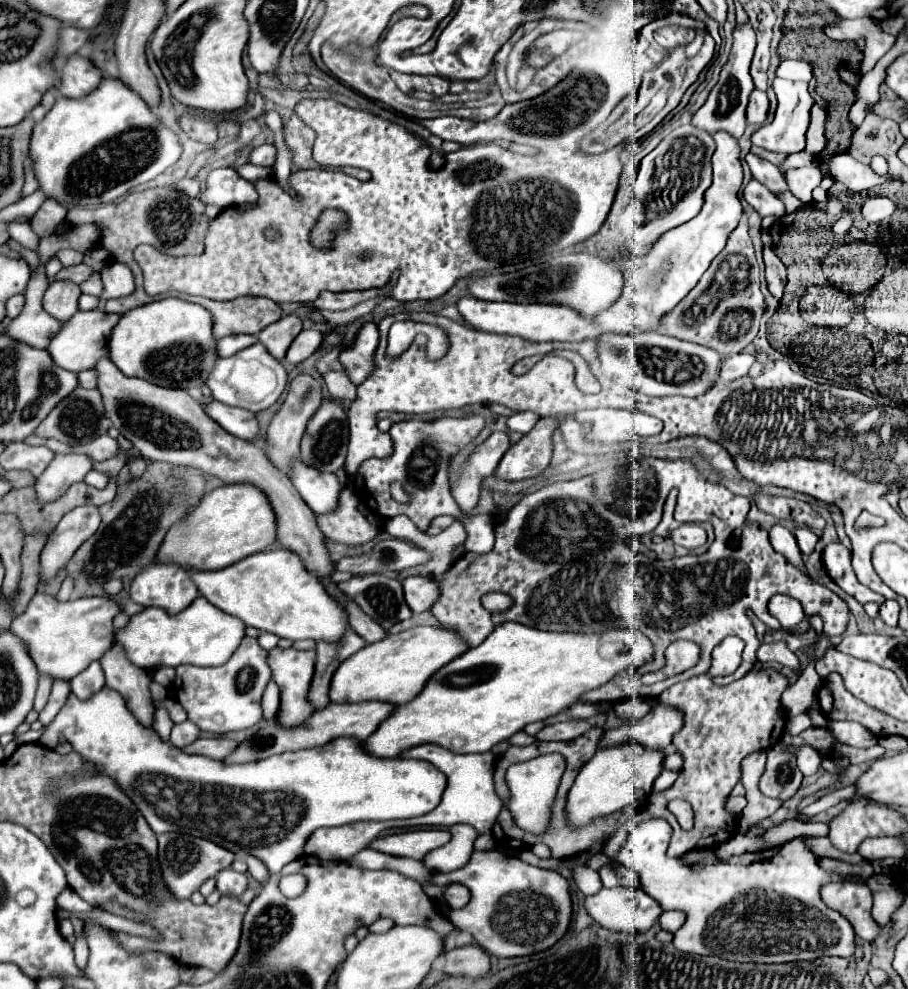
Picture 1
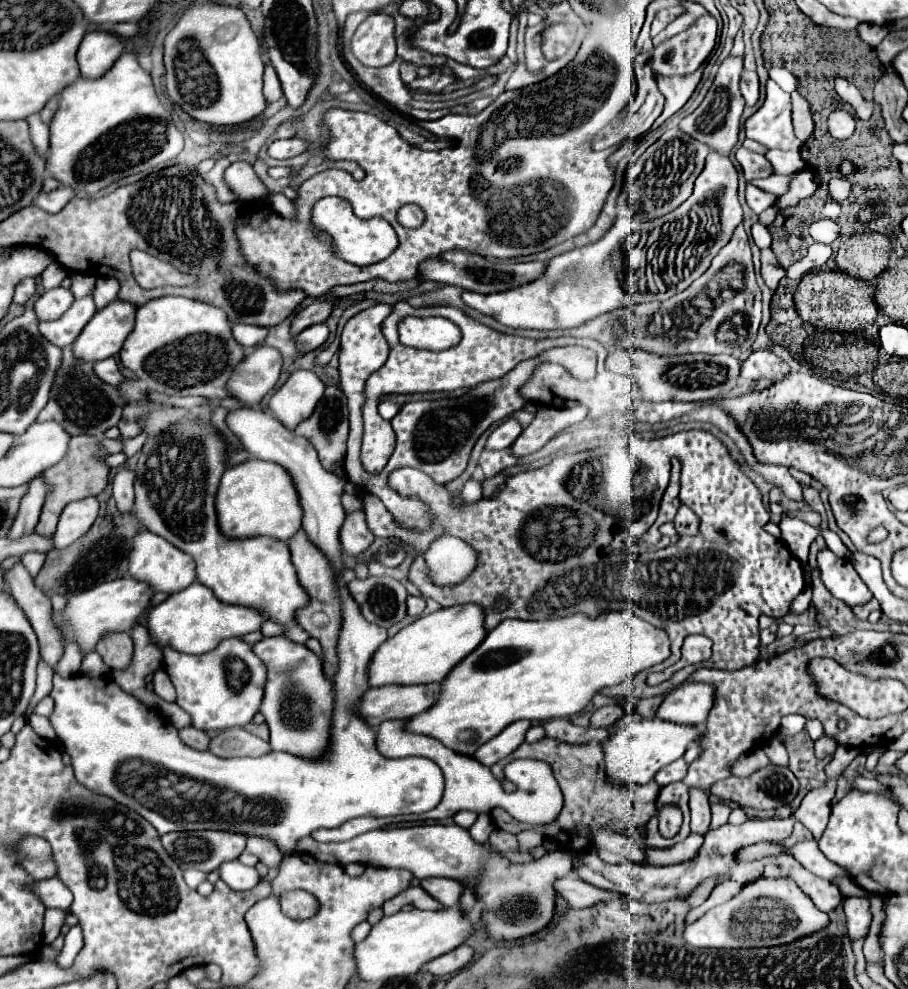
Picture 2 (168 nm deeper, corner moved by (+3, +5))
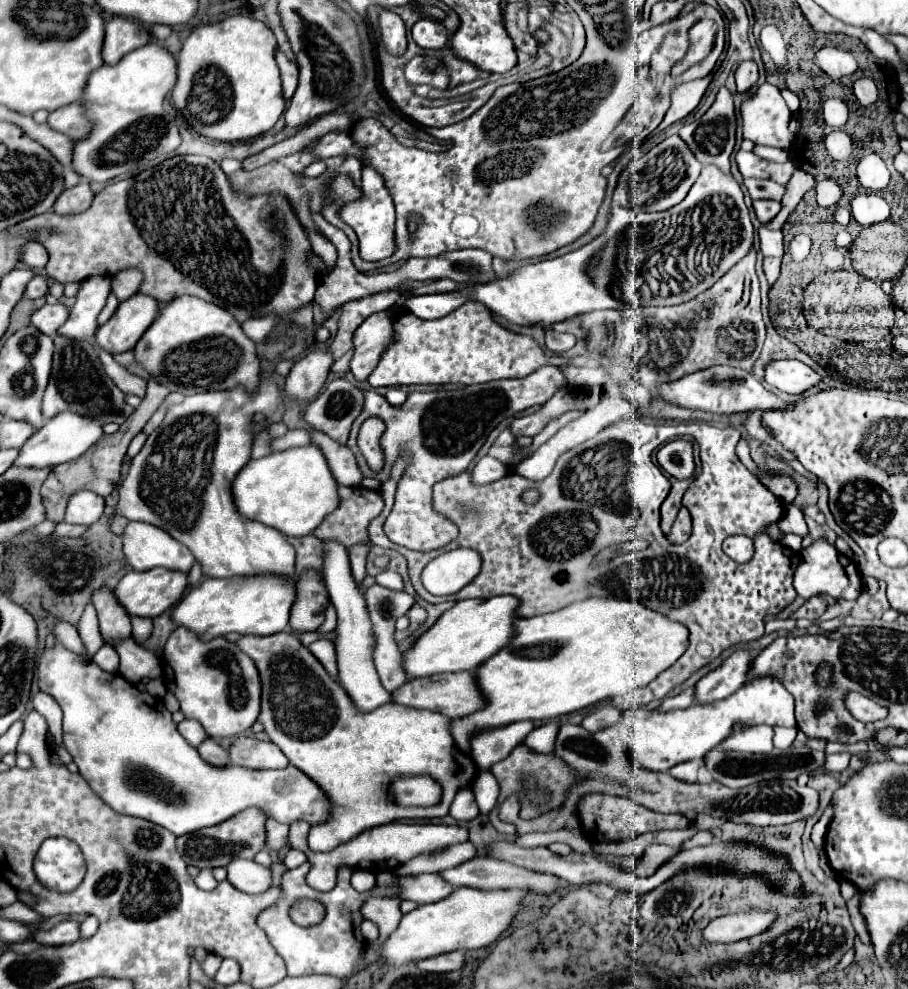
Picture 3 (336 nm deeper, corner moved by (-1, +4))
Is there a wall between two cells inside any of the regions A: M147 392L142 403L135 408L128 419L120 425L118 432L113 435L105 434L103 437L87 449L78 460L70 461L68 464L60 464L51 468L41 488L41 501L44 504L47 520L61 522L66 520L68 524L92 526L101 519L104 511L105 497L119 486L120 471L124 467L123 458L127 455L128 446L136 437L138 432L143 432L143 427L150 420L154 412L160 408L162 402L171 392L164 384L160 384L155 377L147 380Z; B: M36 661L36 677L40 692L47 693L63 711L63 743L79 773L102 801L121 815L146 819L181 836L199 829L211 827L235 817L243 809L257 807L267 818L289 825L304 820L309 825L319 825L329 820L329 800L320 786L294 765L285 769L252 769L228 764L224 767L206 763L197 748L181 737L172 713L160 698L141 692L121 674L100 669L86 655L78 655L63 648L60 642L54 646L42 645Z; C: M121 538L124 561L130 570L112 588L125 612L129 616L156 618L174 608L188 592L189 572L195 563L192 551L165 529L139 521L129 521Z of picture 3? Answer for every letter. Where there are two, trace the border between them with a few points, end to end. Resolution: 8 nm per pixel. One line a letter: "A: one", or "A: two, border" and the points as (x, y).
A: two, border (103, 498), (92, 490), (79, 490), (67, 501), (64, 510), (65, 519)
B: one
C: two, border (130, 569), (142, 571), (155, 567), (164, 567), (188, 573)

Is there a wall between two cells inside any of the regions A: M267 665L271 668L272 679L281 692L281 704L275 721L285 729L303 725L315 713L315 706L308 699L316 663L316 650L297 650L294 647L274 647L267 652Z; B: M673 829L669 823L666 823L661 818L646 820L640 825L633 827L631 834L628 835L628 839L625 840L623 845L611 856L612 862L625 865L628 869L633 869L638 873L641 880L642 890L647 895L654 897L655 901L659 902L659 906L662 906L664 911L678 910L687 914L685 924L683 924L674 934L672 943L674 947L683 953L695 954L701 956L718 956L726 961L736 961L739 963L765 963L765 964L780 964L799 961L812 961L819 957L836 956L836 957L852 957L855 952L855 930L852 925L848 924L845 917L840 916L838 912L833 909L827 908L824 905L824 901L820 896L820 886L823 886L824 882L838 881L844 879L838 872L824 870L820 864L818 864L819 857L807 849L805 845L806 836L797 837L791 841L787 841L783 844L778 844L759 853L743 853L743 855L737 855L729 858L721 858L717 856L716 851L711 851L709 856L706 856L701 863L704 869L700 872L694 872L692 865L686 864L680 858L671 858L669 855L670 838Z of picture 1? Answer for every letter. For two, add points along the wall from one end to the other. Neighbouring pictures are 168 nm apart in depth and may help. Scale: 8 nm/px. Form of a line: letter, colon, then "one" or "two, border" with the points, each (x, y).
A: one
B: one

